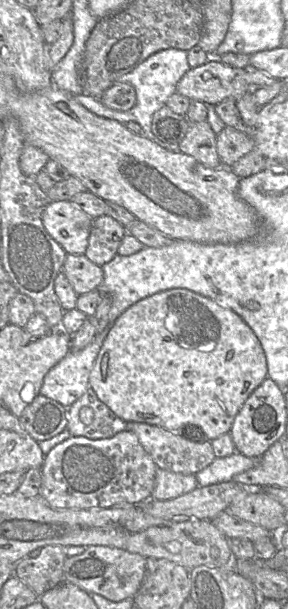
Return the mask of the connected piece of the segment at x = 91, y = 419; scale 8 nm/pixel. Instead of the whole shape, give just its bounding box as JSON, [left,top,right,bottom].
[38,387,127,456]

